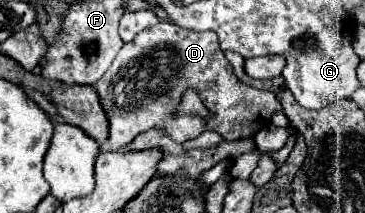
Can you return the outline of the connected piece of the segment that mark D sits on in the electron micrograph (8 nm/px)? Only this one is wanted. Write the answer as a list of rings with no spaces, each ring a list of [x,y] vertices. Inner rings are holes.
[[[157,23],[139,33],[131,43],[125,43],[107,73],[95,83],[95,91],[109,121],[109,137],[101,143],[101,153],[119,151],[149,129],[161,129],[177,143],[195,139],[203,131],[217,131],[227,141],[253,137],[271,123],[273,113],[281,111],[275,93],[243,85],[233,75],[213,31],[197,33],[171,23]],[[187,89],[199,93],[203,105],[209,109],[207,119],[175,113]]]

